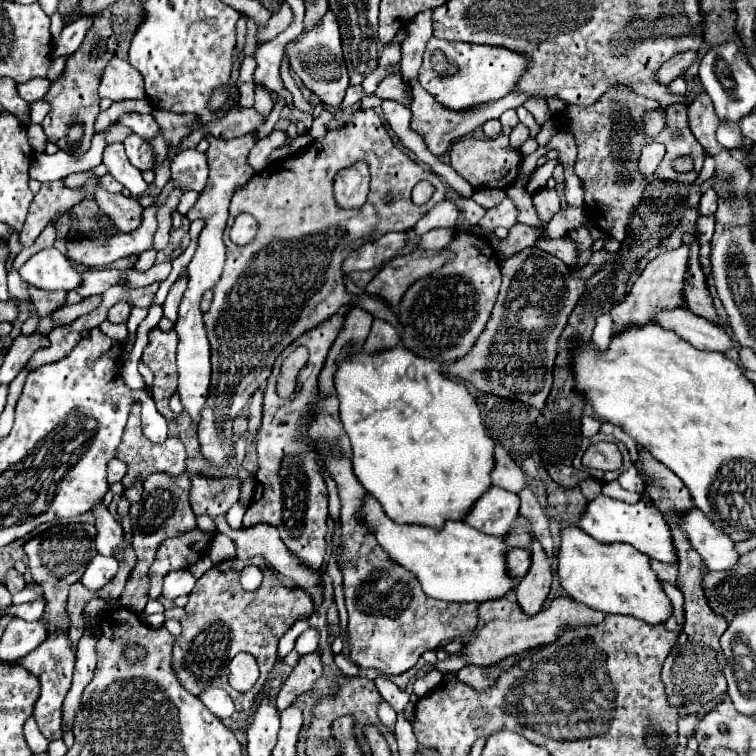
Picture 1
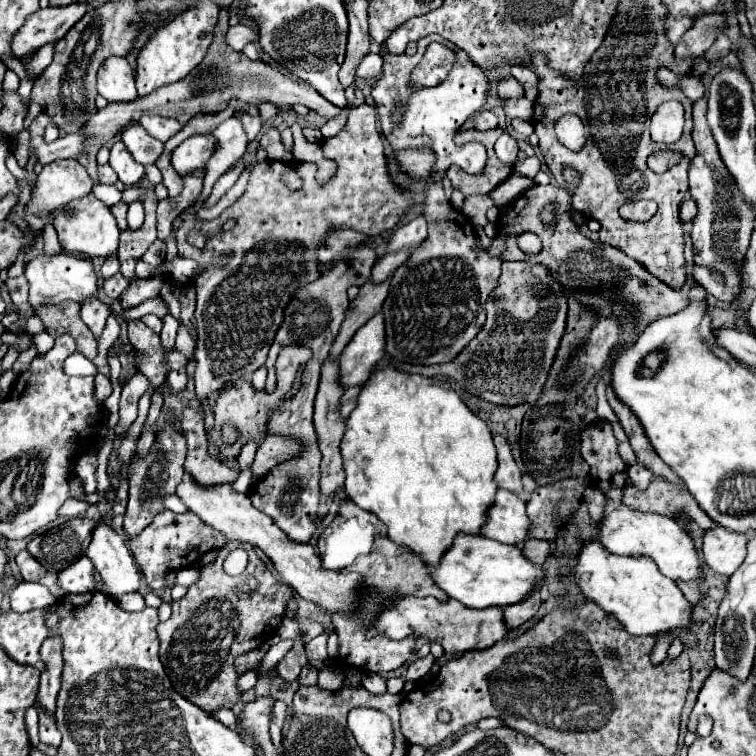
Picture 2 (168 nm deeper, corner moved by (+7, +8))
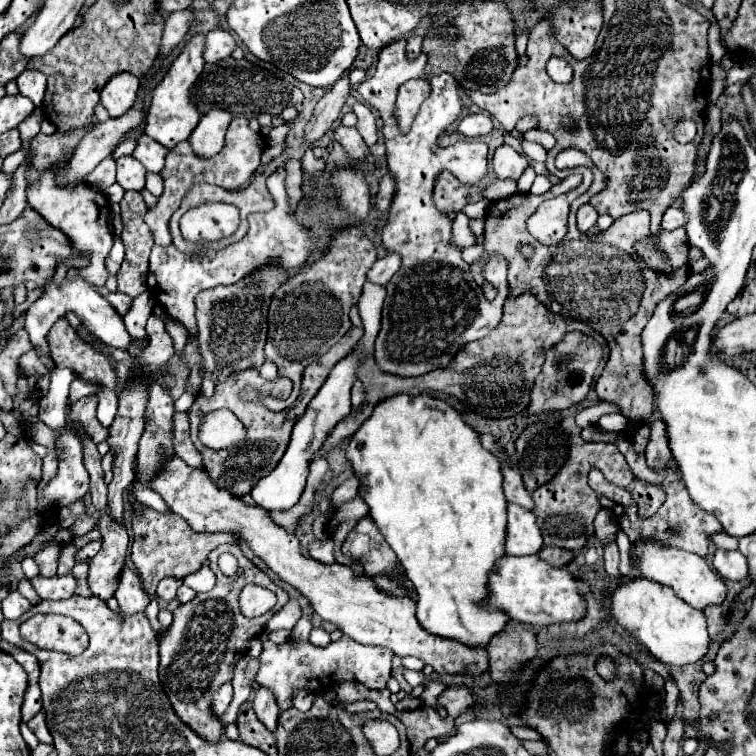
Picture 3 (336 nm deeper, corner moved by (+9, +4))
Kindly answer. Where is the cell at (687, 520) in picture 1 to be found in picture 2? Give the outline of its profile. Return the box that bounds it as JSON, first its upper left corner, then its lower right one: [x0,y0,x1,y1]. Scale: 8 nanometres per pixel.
[703,526,747,576]

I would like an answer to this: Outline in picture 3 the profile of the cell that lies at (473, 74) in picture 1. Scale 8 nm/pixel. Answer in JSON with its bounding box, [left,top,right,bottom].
[357,38,509,376]

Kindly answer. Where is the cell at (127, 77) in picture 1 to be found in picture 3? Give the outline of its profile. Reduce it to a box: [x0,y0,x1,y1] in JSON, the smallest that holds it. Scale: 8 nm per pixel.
[101,72,139,118]

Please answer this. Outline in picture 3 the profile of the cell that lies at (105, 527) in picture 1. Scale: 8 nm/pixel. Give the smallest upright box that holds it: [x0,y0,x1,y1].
[115,566,151,614]

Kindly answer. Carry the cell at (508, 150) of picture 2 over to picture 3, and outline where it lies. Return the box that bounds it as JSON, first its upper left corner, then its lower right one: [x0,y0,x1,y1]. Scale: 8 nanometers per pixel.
[493,144,529,180]

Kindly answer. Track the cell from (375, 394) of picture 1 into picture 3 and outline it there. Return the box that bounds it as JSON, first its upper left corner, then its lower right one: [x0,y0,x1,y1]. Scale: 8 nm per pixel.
[347,394,507,646]

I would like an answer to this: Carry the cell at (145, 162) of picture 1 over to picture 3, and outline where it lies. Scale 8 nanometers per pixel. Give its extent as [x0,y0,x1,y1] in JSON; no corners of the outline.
[133,134,167,172]

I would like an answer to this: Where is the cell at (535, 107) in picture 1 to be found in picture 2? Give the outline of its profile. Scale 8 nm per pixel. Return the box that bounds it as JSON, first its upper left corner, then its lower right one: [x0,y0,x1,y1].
[497,76,523,98]

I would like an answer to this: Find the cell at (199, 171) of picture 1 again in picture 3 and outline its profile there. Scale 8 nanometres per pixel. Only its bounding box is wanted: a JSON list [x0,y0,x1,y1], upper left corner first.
[189,110,233,158]

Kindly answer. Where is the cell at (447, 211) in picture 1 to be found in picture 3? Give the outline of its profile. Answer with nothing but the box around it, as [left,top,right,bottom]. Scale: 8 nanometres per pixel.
[367,252,401,286]

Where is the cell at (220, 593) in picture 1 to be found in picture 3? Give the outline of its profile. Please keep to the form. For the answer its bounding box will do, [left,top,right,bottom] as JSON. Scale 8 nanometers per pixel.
[159,544,289,742]

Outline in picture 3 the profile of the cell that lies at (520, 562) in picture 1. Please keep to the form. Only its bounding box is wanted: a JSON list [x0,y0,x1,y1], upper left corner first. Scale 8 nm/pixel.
[537,546,573,568]

